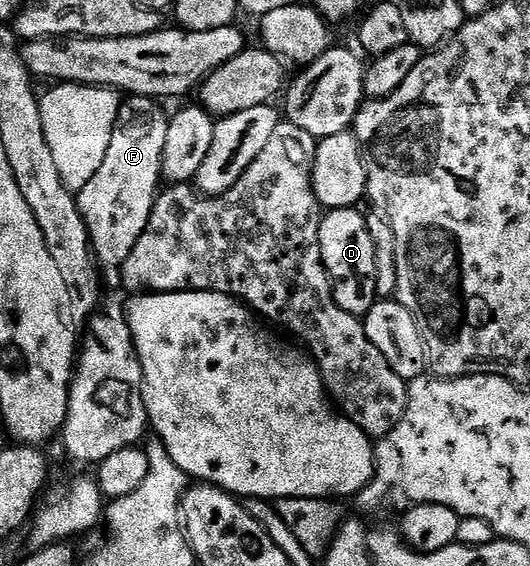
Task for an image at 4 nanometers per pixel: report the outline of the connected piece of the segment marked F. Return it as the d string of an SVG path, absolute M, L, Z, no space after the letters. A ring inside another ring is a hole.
M129 97L120 107L120 112L116 116L115 126L112 128L110 146L107 147L106 157L103 158L102 164L104 165L104 172L98 172L94 174L94 178L90 182L86 182L86 186L79 196L79 209L83 213L85 226L88 228L88 240L91 244L91 251L94 253L94 260L101 269L112 268L115 269L117 266L122 265L126 262L126 258L130 258L130 250L134 250L134 246L138 242L138 238L144 232L144 228L148 224L148 214L152 210L152 205L155 204L157 198L158 187L156 183L161 183L162 173L160 170L162 150L166 144L166 130L168 129L169 115L156 104L151 97ZM108 180L128 180L128 184L108 184Z

